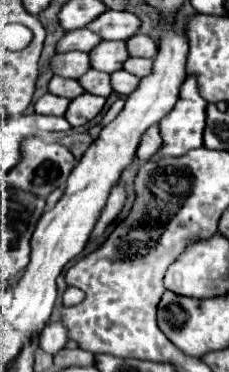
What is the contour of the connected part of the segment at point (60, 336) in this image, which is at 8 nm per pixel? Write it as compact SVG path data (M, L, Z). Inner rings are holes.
M53 322L53 324L47 324L43 330L41 330L41 336L39 336L39 348L45 350L47 354L55 356L67 342L67 332L65 328L61 326L61 322Z

